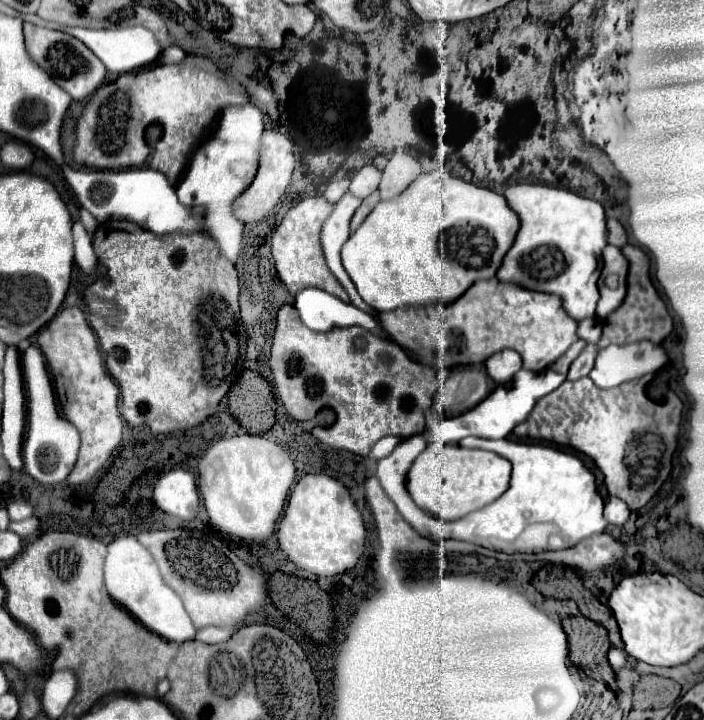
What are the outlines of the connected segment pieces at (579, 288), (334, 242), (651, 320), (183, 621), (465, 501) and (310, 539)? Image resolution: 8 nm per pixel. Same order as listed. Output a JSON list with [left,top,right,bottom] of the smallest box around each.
[[497,184,607,318],[321,194,375,314],[599,246,673,348],[105,534,195,644],[407,444,509,520],[277,474,365,576]]

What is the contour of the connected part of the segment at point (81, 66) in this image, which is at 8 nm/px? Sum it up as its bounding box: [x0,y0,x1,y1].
[23,22,107,100]

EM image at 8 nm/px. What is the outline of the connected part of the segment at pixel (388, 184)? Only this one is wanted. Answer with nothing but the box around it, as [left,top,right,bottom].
[379,152,421,200]

